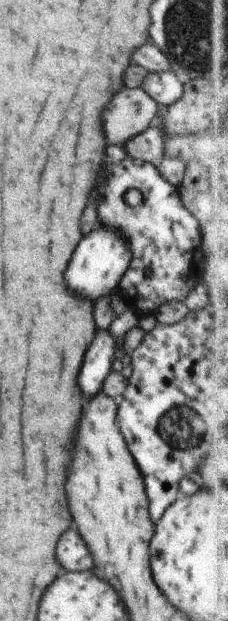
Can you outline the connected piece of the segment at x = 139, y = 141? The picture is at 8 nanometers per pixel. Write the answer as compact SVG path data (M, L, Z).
M156 122L148 127L142 134L138 134L130 141L125 142L124 148L128 156L140 162L149 162L158 165L164 157L164 136L162 127Z

